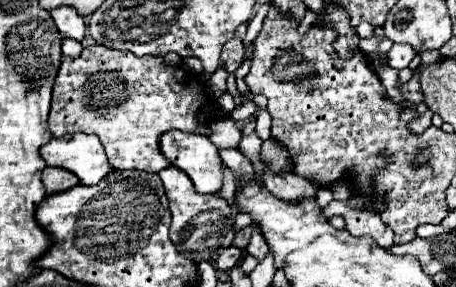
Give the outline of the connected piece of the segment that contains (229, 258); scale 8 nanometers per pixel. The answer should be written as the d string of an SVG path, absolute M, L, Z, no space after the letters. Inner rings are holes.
M234 245L226 247L226 249L220 251L220 255L216 259L216 267L222 269L222 271L228 271L228 269L232 269L236 265L238 257L240 257L240 249L238 247L234 247Z

